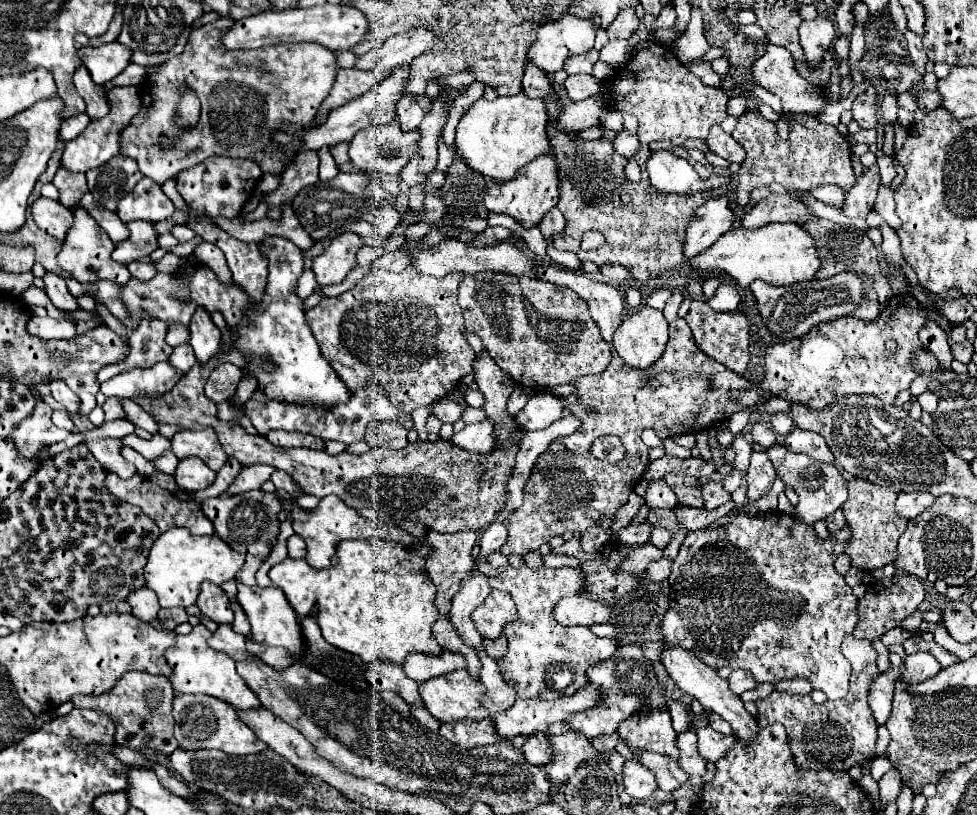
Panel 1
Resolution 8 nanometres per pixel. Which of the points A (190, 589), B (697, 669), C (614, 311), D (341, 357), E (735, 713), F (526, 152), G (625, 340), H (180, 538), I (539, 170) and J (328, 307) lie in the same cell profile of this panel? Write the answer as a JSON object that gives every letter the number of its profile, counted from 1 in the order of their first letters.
{"A":1,"B":2,"C":3,"D":4,"E":2,"F":5,"G":6,"H":1,"I":7,"J":4}

